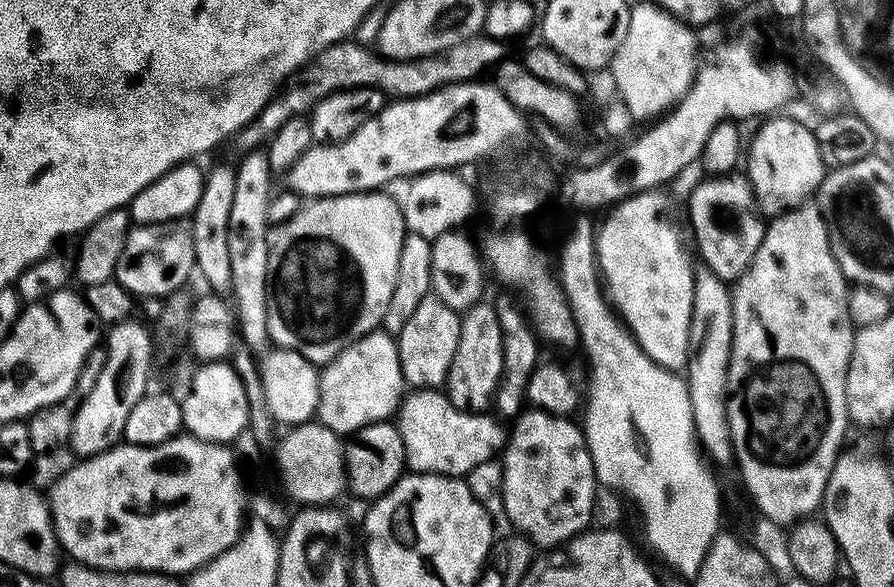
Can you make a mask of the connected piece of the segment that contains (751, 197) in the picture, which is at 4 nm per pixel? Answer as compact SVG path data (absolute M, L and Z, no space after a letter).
M724 174L719 178L704 178L700 185L690 192L690 220L696 230L703 263L721 282L735 282L748 271L758 254L758 246L764 241L766 220L758 211L756 193L747 175Z

